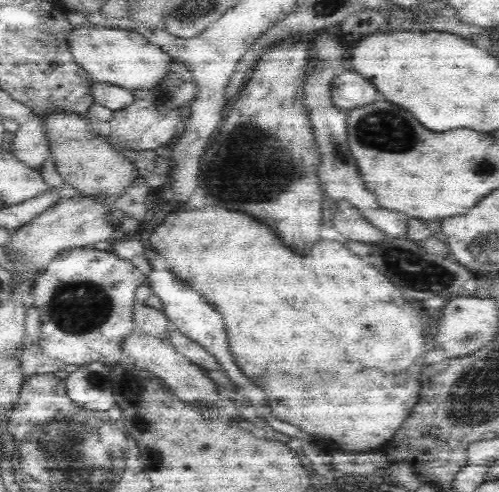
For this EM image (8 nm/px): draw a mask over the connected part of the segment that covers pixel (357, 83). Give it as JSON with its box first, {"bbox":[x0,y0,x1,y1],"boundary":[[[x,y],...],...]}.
{"bbox":[329,69,377,112],"boundary":[[[345,69],[330,80],[329,97],[335,107],[347,112],[377,100],[377,90],[357,72]]]}

